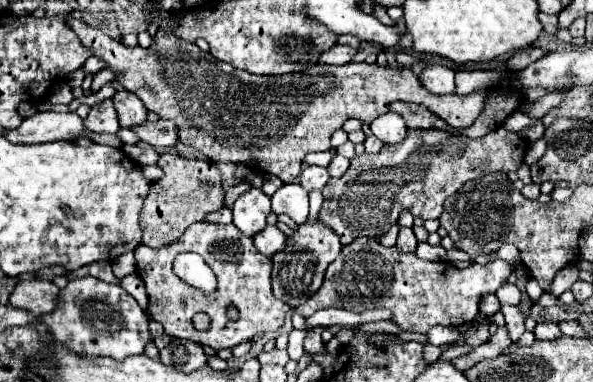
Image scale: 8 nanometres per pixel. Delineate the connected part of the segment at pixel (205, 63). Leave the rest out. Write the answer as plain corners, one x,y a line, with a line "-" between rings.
68,17
68,27
74,29
82,45
98,59
106,63
110,69
118,69
122,77
118,77
118,83
122,83
124,89
136,93
148,111
154,111
160,119
170,119
178,125
178,139
184,145
190,145
198,151
202,151
210,161
224,161
224,163
246,163
254,165
256,169
264,173
272,173
280,177
284,183
290,183
296,179
302,171
302,161
308,153
326,151
330,137
334,131
338,131
346,119
356,117
362,123
372,123
376,117
384,115
394,101
412,101
428,107
432,113
442,117
452,127
470,127
474,119
480,115
482,105
486,101
486,91
476,91
470,95
434,95
428,93
418,77
410,69
396,69
396,67
380,67
380,65
368,65
368,63
344,63
344,65
312,65
310,71
304,73
290,73
290,75
252,75
246,71
236,73
236,69
230,63
218,61
210,57
208,53
196,55
196,47
188,41
182,41
178,35
158,29
154,35
154,41
148,49
144,47
126,47
120,41
110,39
106,33
102,33
96,27
90,27
82,19

